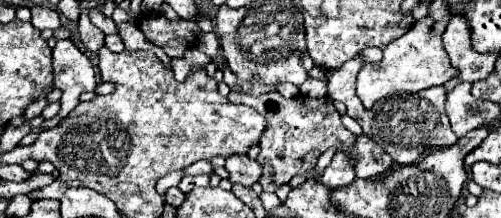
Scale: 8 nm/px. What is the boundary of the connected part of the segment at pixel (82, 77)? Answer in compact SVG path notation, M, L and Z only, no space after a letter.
M71 39L57 41L53 49L53 85L63 91L61 111L43 123L43 130L57 126L61 119L65 119L69 111L79 105L79 95L83 91L95 91L97 87L91 61L73 45Z

